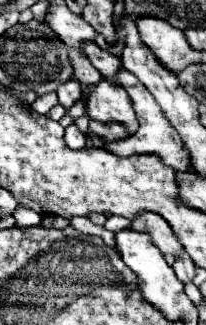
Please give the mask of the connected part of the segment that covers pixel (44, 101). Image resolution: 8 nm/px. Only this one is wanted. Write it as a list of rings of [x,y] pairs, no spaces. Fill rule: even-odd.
[[[47,93],[47,95],[37,97],[37,99],[35,99],[35,103],[31,105],[31,109],[35,109],[37,113],[47,115],[47,111],[49,111],[51,107],[55,107],[55,105],[57,105],[57,95],[55,95],[55,93]]]

